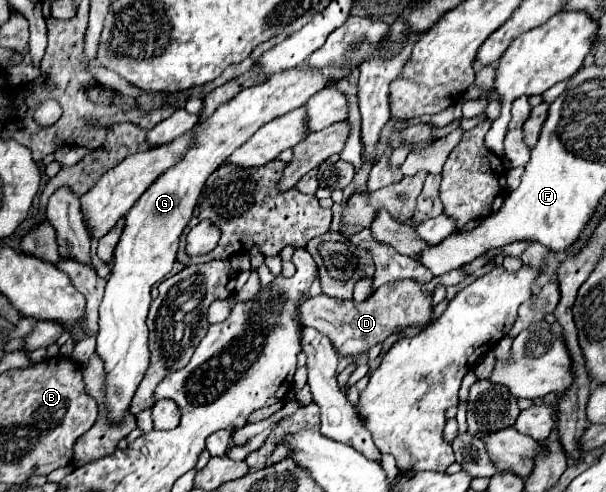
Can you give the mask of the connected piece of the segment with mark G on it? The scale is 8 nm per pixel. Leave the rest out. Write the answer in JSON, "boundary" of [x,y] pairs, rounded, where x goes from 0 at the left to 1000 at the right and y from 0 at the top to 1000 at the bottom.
{"boundary":[[[597,89],[584,102],[584,114],[574,114],[574,122],[568,122],[564,138],[558,134],[545,134],[535,142],[521,142],[521,146],[505,146],[505,142],[472,142],[472,146],[459,146],[452,154],[446,154],[446,163],[439,163],[429,175],[419,179],[406,179],[399,183],[393,195],[386,195],[376,211],[366,211],[347,240],[330,248],[330,260],[323,264],[320,276],[320,293],[314,301],[314,309],[307,309],[304,325],[297,325],[287,341],[281,341],[277,350],[271,350],[241,390],[238,398],[215,423],[215,431],[208,435],[208,459],[198,476],[195,500],[188,508],[188,528],[185,528],[185,553],[175,577],[175,598],[172,610],[165,618],[165,675],[158,683],[158,720],[172,732],[172,752],[175,752],[175,780],[178,780],[178,837],[182,846],[205,846],[205,837],[215,825],[215,813],[244,748],[244,667],[241,667],[241,646],[244,646],[244,622],[248,622],[248,589],[254,573],[264,573],[274,565],[274,557],[284,549],[287,533],[290,533],[290,512],[294,512],[294,488],[297,476],[304,472],[304,463],[310,459],[317,431],[323,423],[327,398],[333,390],[337,370],[343,366],[343,358],[373,325],[373,317],[380,317],[389,301],[396,301],[429,256],[436,256],[439,248],[505,211],[505,203],[521,191],[525,183],[531,183],[541,167],[561,163],[578,154],[578,146],[584,138],[591,138],[601,122],[607,122],[620,102],[627,98],[627,89]]]}

